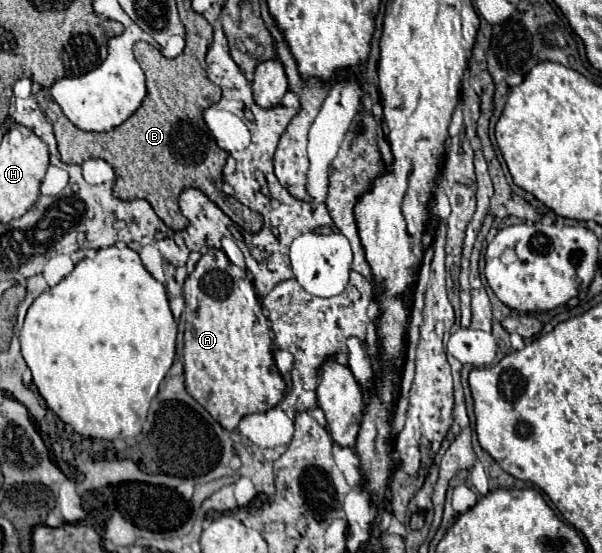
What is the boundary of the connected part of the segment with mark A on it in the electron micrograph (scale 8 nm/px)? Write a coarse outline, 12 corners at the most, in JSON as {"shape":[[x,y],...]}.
{"shape":[[211,248],[183,286],[185,388],[225,428],[283,400],[255,288]]}

